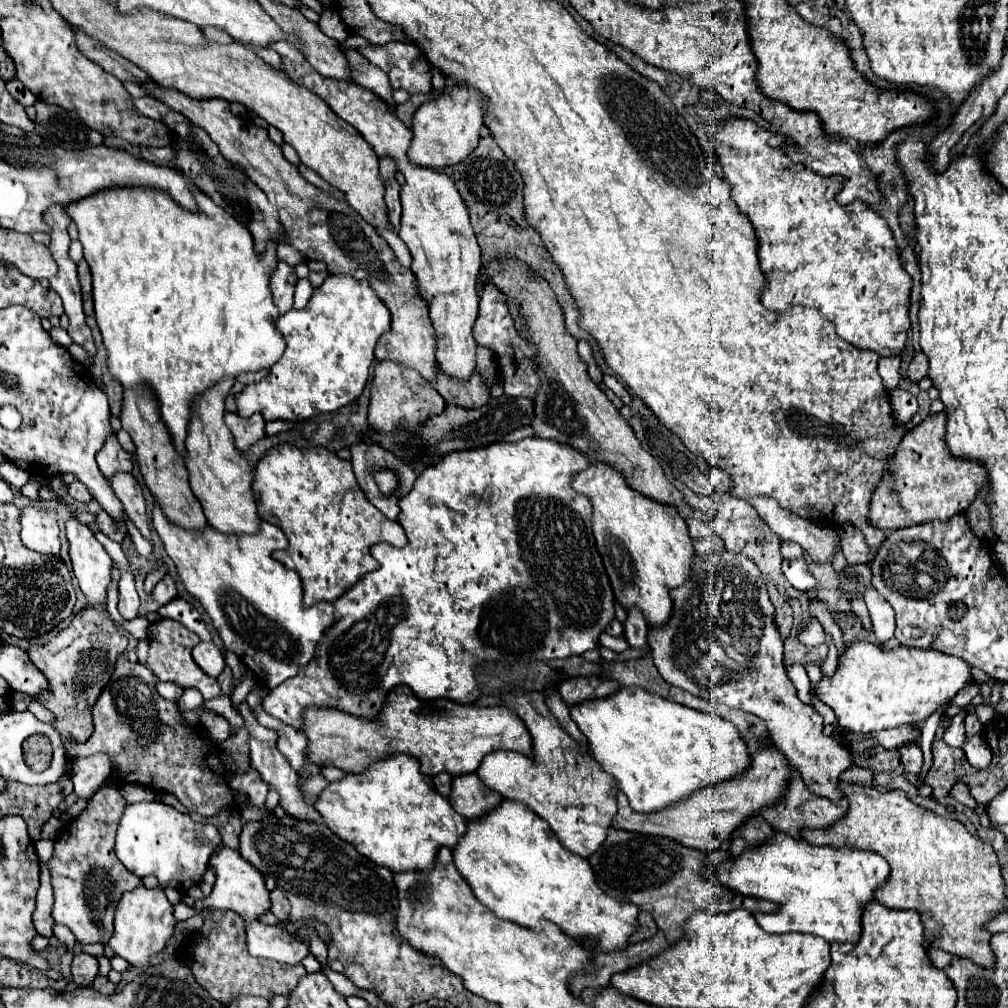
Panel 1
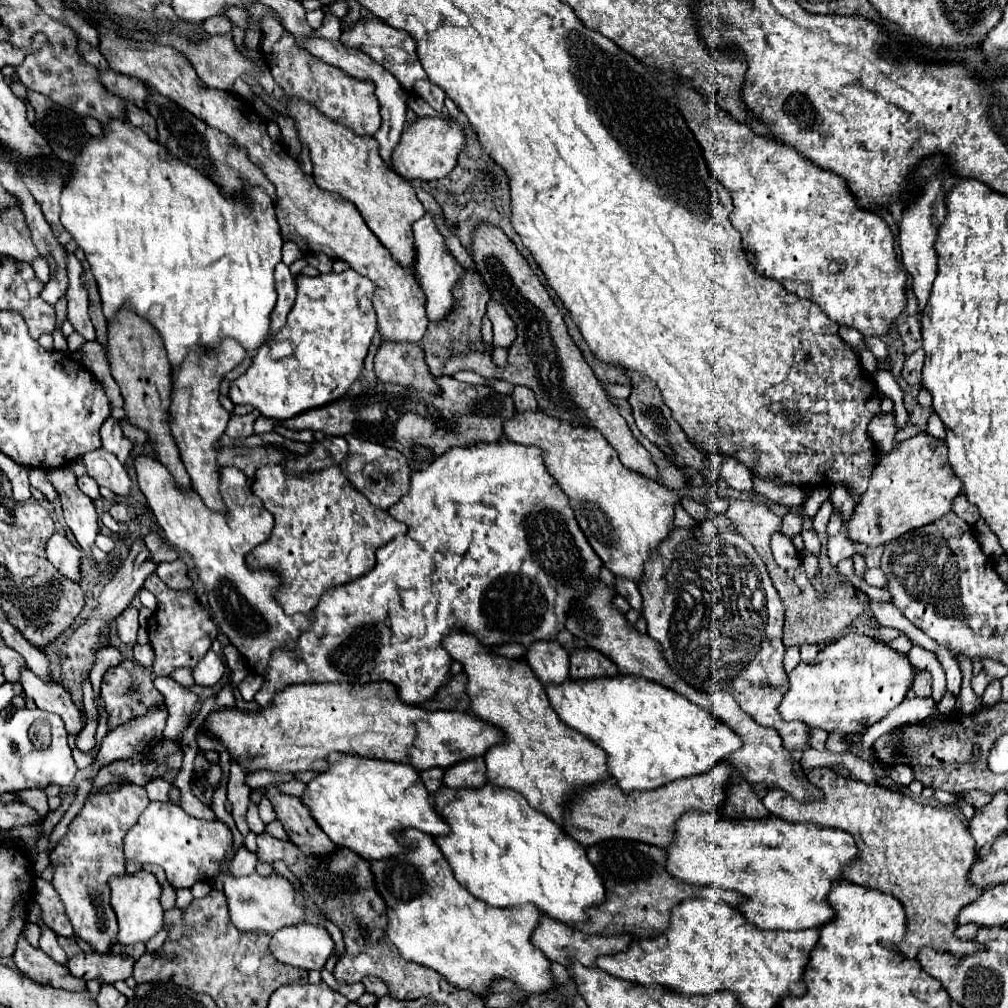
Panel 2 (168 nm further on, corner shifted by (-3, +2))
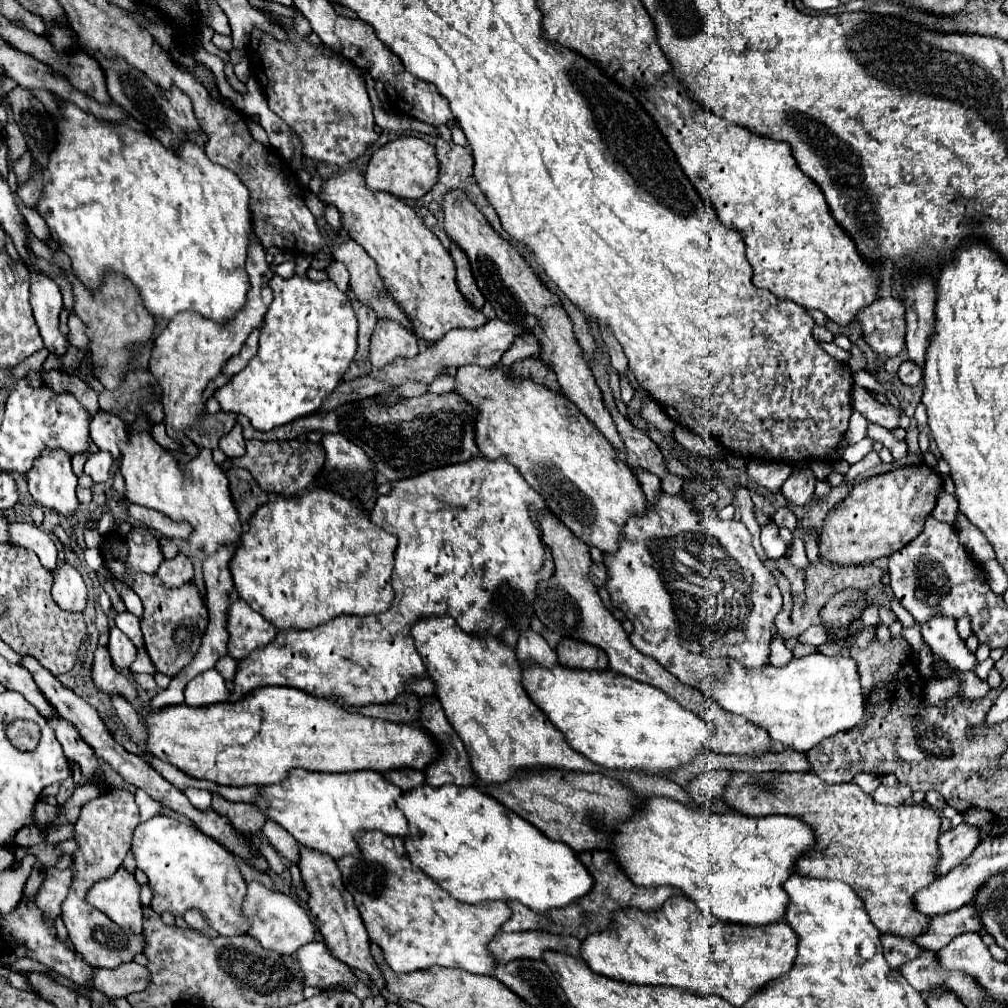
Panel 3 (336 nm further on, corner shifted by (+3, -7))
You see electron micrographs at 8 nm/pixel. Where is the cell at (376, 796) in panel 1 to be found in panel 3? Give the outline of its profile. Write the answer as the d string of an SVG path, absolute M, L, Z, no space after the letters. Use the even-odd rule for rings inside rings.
M293 769L285 783L263 787L263 793L253 801L269 819L287 829L299 845L323 851L333 859L347 855L361 857L355 841L359 831L381 831L391 837L405 837L411 833L407 817L397 807L401 789L389 783L377 771L353 773L317 773L307 769Z

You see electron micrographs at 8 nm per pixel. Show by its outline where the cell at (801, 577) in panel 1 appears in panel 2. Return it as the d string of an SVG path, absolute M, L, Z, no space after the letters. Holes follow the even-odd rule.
M775 532L775 534L771 536L771 552L773 552L773 558L775 558L777 566L781 566L783 570L793 572L795 568L801 566L797 548L793 546L791 540L783 538L783 534L779 534L779 532Z

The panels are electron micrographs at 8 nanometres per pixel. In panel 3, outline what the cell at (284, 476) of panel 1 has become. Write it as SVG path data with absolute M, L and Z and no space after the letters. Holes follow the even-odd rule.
M307 489L293 499L277 497L261 505L249 519L249 529L241 535L241 547L231 559L231 575L235 589L257 613L271 621L277 629L317 627L341 613L373 615L391 607L395 595L391 589L391 567L397 537L371 523L369 513L355 499L345 499L333 489Z

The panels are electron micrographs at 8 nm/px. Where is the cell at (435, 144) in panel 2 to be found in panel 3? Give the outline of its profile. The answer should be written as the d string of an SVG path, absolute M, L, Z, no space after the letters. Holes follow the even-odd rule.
M401 135L399 139L383 145L371 155L365 169L365 181L373 191L389 191L399 195L399 199L419 199L439 179L439 161L435 157L435 145L425 143L415 135Z

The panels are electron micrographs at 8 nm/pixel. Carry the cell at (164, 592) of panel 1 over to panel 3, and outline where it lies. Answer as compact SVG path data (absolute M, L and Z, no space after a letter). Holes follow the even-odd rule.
M179 553L175 559L163 561L161 567L157 569L157 577L165 587L181 587L191 581L193 577L193 563L189 557Z

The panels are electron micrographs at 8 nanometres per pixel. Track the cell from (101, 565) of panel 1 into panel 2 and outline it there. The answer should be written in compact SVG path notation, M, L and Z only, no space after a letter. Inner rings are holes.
M61 466L59 470L47 470L45 474L59 494L59 500L63 504L65 524L71 528L85 554L93 560L89 546L91 542L95 542L95 536L99 532L93 500L77 488L77 478L69 466Z

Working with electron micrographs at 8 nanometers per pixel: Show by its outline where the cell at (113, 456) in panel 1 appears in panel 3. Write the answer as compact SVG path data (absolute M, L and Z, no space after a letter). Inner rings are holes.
M97 411L97 415L91 419L91 439L101 451L109 451L113 459L121 459L119 443L127 439L125 423L117 415Z

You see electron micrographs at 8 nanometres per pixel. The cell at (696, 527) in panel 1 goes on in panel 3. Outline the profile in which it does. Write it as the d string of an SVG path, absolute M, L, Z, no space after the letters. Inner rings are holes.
M667 475L663 479L663 491L669 493L669 495L679 495L681 493L681 487L683 487L683 479L677 477L677 475Z

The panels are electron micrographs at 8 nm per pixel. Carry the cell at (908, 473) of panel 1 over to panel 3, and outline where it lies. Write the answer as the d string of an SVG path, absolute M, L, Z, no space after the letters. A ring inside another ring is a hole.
M925 463L905 465L889 473L861 479L853 491L827 515L819 537L819 553L831 563L863 565L905 547L921 531L937 505L943 479Z

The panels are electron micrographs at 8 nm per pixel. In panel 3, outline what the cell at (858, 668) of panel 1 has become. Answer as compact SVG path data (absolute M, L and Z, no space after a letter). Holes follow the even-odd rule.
M811 653L791 659L781 669L767 665L761 671L751 671L737 661L731 661L729 671L723 677L715 673L705 679L701 691L707 697L717 699L725 711L743 715L753 725L765 727L773 741L795 751L809 751L823 739L857 727L865 711L857 661L843 655L829 657Z

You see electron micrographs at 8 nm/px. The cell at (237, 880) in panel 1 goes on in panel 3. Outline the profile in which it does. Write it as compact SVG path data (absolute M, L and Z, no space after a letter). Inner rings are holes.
M257 881L247 883L243 915L249 921L247 935L255 937L263 949L275 951L279 955L291 955L291 951L297 951L299 947L303 947L305 943L315 939L315 925L309 919L307 911L291 895L273 891Z

